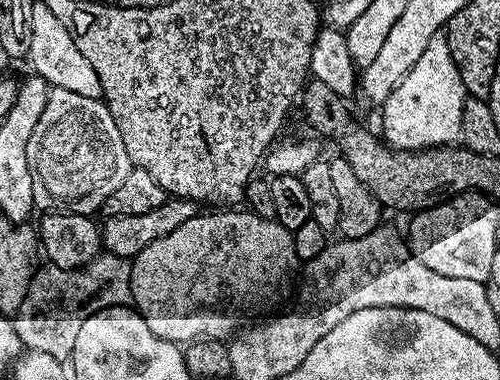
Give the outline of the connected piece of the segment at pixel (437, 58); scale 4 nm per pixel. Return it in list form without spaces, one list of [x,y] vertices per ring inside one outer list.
[[[436,36],[432,39],[432,43],[428,43],[424,55],[420,55],[420,59],[416,59],[414,68],[416,71],[404,75],[404,79],[390,92],[389,97],[381,106],[381,109],[383,108],[381,136],[393,149],[421,146],[425,142],[422,141],[425,137],[430,137],[429,144],[434,147],[453,146],[462,136],[460,123],[468,94],[460,79],[460,71],[456,71],[456,63],[452,63],[452,51],[448,51],[445,36]]]

